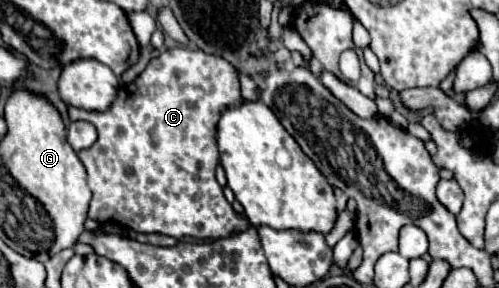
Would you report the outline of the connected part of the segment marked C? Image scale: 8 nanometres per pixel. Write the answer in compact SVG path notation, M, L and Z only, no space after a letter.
M178 46L152 58L148 68L134 82L120 86L118 98L110 110L90 112L70 106L70 120L86 120L98 130L94 146L78 154L88 172L88 186L92 190L88 218L100 224L116 222L142 234L164 234L178 240L216 240L246 230L248 222L232 210L214 178L214 170L218 166L216 122L224 108L238 106L240 100L236 70L230 62L220 56L206 54L204 50Z

